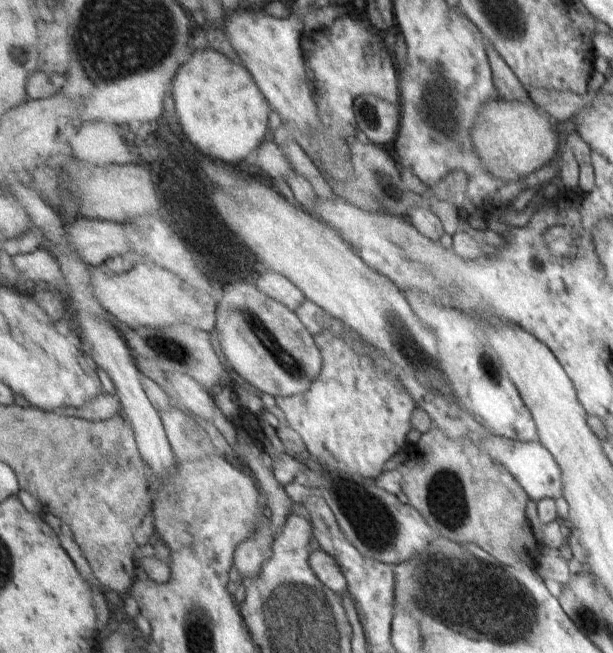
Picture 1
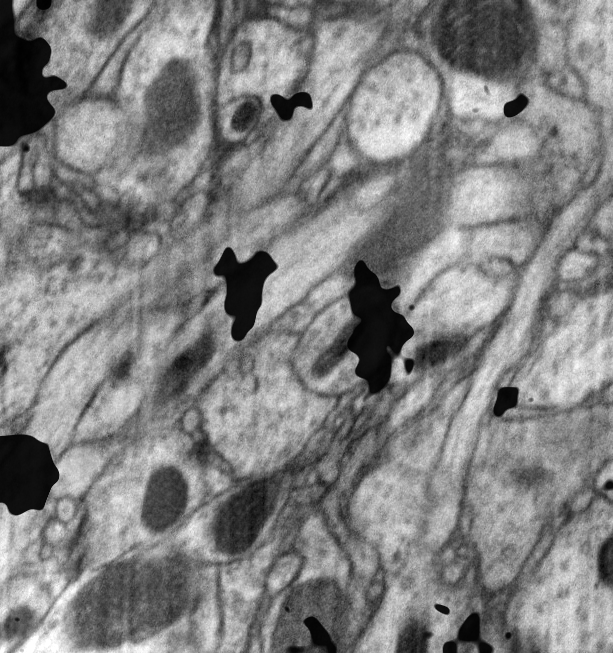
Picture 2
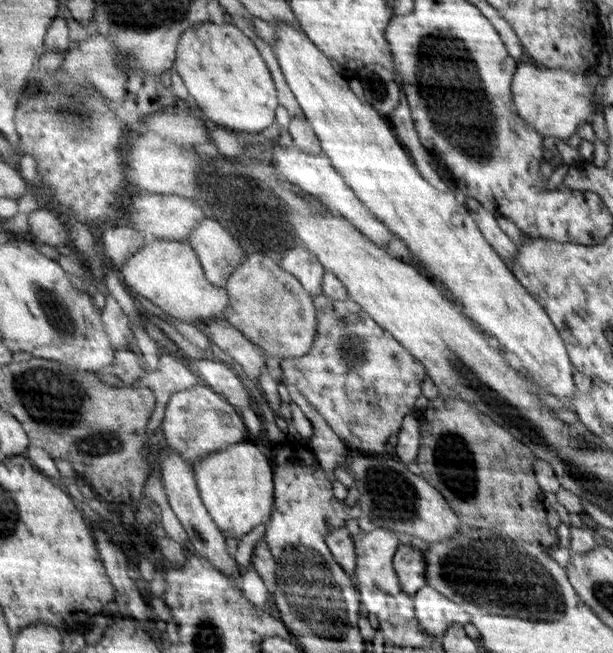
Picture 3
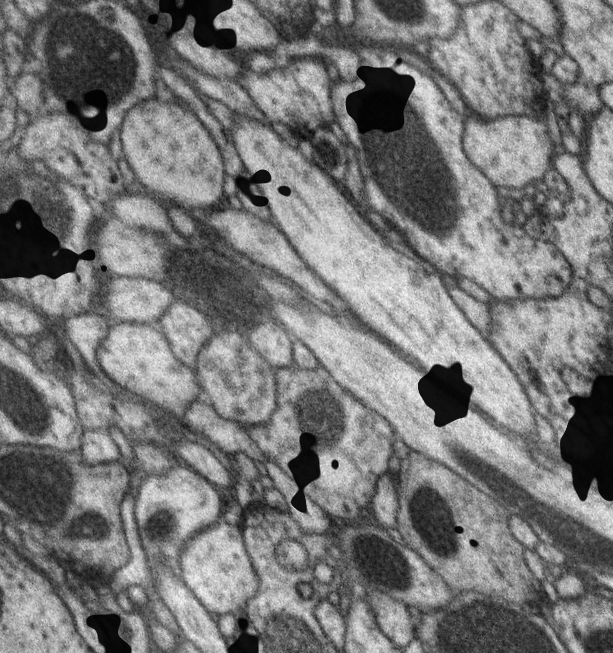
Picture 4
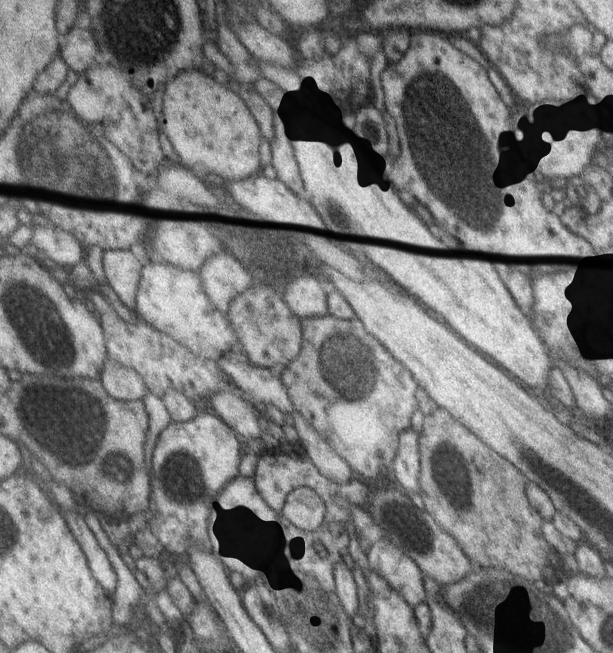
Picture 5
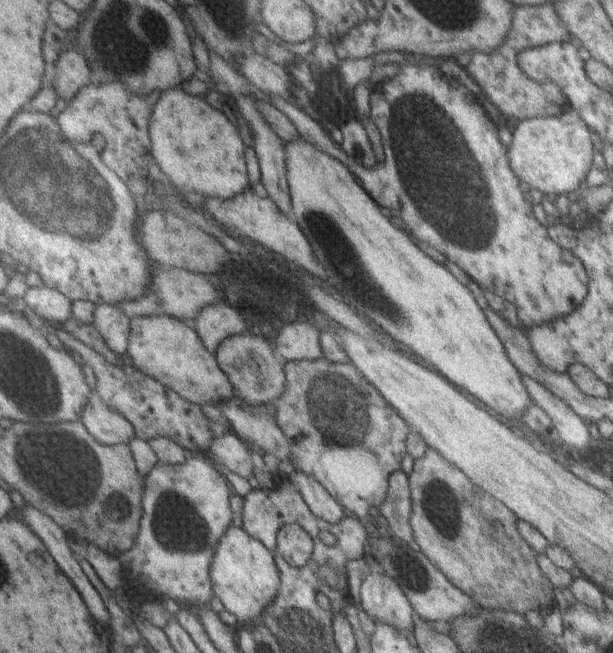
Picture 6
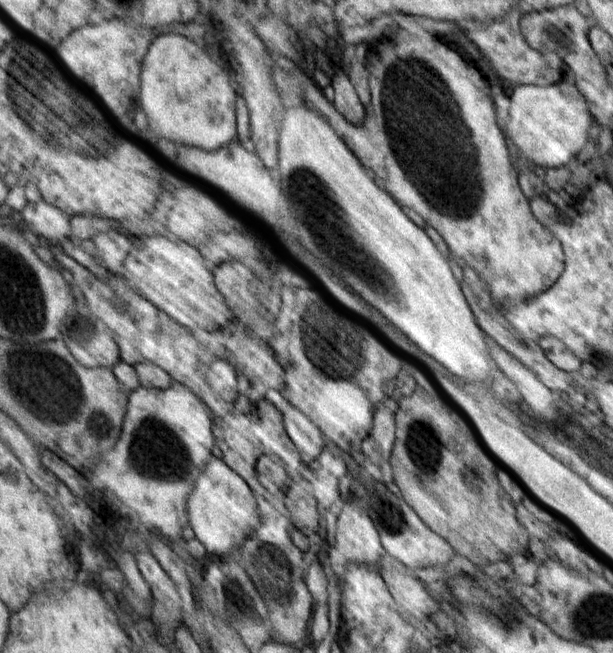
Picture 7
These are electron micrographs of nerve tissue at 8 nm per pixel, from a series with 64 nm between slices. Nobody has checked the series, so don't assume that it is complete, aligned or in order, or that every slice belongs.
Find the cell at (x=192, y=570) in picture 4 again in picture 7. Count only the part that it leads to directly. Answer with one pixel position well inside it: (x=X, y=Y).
(x=225, y=512)

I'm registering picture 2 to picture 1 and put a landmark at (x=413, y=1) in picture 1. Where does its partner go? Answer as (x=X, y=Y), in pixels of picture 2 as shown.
(x=199, y=1)

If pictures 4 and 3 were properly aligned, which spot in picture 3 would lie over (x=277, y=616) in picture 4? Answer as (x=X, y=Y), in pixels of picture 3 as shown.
(x=294, y=545)

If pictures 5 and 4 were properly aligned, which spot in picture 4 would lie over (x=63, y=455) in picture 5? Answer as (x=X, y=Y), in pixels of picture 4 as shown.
(x=43, y=516)

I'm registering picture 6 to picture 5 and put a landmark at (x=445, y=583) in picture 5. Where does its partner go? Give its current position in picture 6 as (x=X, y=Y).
(x=438, y=618)

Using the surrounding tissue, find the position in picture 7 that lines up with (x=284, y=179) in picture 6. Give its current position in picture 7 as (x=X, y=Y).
(x=272, y=133)

